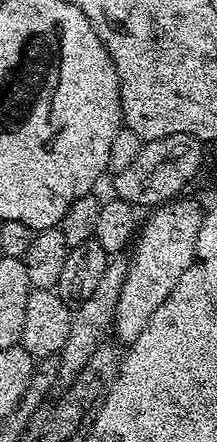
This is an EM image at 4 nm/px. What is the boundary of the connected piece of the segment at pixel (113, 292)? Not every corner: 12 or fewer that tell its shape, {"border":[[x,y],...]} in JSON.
{"border":[[111,255],[73,309],[50,392],[60,398],[115,323],[129,257]]}

